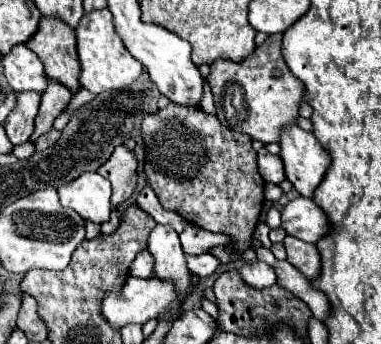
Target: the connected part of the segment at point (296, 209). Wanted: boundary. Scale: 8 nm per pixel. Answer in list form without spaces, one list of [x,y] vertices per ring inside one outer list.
[[[295,198],[281,212],[283,228],[289,236],[295,236],[303,242],[317,244],[319,238],[331,234],[331,222],[325,212],[311,198]]]

